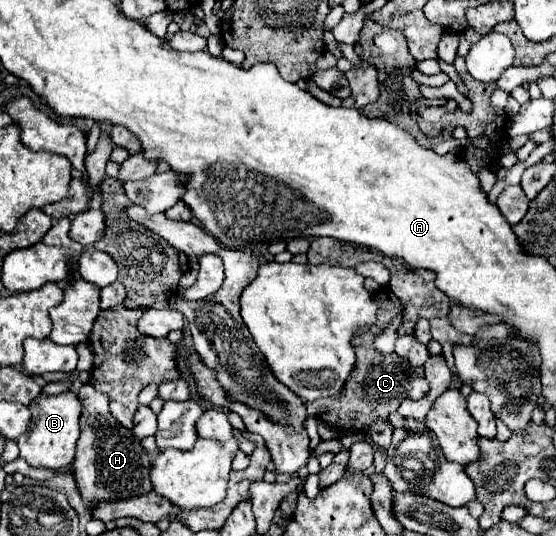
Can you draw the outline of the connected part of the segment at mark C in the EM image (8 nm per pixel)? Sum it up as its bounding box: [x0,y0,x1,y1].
[307,349,429,431]

